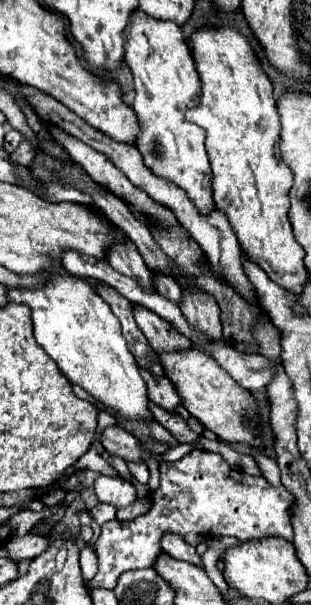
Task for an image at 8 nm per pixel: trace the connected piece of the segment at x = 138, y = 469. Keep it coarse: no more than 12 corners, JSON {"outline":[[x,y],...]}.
{"outline":[[127,462],[133,477],[147,484],[150,472],[143,462]]}

